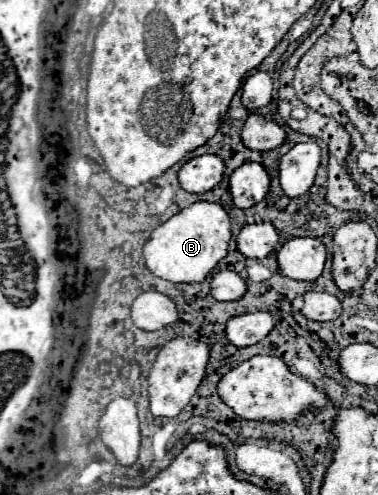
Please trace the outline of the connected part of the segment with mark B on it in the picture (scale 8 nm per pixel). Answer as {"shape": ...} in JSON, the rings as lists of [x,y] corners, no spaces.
{"shape":[[[198,201],[166,223],[158,225],[144,245],[146,267],[160,279],[172,283],[202,283],[208,273],[228,255],[232,241],[232,219],[218,203]]]}

